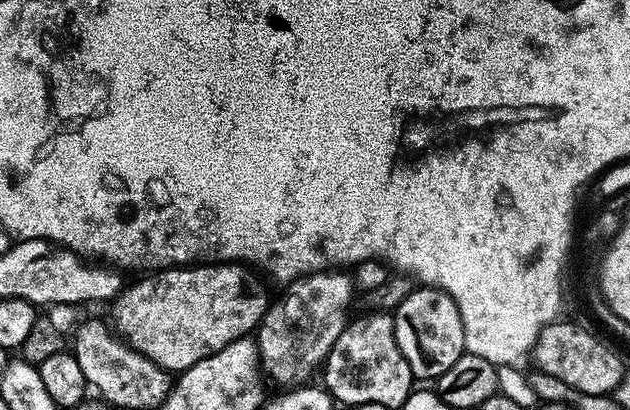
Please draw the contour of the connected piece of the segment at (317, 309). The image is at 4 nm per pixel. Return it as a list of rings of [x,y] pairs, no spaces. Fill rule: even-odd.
[[[323,272],[321,274],[307,274],[305,278],[298,278],[285,287],[282,298],[269,303],[266,314],[258,323],[256,341],[258,355],[265,373],[270,374],[280,382],[286,384],[301,383],[316,366],[321,367],[326,361],[332,344],[344,332],[348,315],[346,312],[350,304],[350,297],[356,294],[351,275],[346,272]]]

